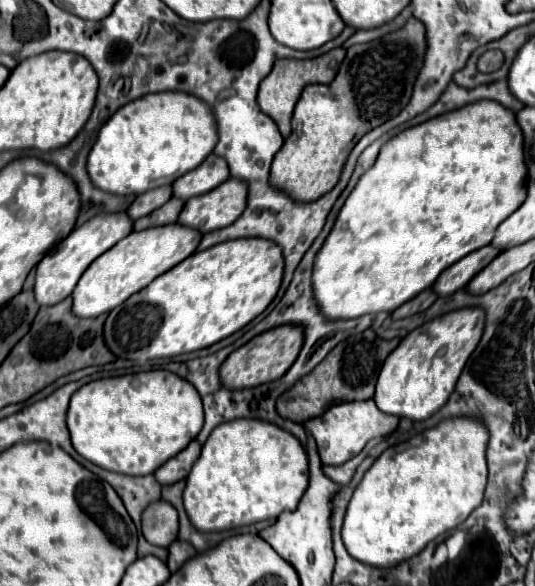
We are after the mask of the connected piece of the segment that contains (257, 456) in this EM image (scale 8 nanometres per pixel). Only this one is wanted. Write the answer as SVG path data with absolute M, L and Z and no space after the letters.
M237 418L231 422L219 424L209 440L203 444L199 460L193 464L187 486L183 492L185 510L201 532L225 530L231 526L245 526L259 520L277 518L283 510L297 508L301 496L309 486L309 460L303 444L287 430L255 418Z

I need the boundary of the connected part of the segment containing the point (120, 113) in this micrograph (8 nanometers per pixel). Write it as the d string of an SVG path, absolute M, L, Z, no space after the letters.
M159 92L145 94L125 106L121 106L101 128L97 142L91 148L87 170L91 180L105 192L113 194L141 194L149 188L173 184L179 176L195 170L215 148L217 124L211 108L197 96L187 92Z

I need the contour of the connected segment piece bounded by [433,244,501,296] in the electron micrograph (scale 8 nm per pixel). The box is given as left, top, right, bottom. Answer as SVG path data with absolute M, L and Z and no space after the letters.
M489 246L479 248L477 252L471 252L469 256L461 258L457 264L449 266L445 272L441 272L441 276L435 280L433 288L439 296L449 296L453 292L457 292L459 288L465 288L469 284L469 280L481 272L501 250Z

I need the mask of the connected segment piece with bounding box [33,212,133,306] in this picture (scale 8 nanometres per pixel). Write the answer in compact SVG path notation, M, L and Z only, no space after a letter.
M127 212L93 216L91 220L87 220L79 228L75 228L61 244L57 244L55 250L45 254L45 258L37 264L37 276L35 276L35 288L33 288L35 300L41 306L49 306L49 304L57 304L57 302L65 300L73 292L75 284L79 282L79 278L87 270L87 266L97 256L101 256L111 246L115 246L121 238L125 238L129 232L133 232L133 220L129 218Z

